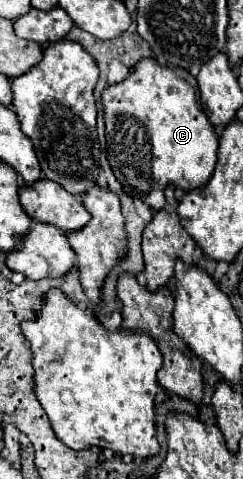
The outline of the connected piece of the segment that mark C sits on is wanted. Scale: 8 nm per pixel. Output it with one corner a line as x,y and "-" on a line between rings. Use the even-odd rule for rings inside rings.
154,58
140,60
130,74
102,92
108,162
124,192
140,198
150,208
164,206
164,188
174,184
182,190
204,186
216,166
218,136
202,112
196,90

